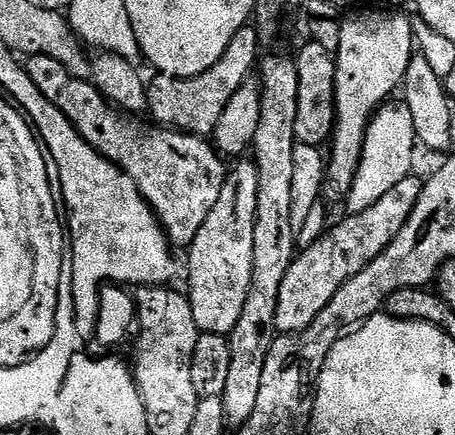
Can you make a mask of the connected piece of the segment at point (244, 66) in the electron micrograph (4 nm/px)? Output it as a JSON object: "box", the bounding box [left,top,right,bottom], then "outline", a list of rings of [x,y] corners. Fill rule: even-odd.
{"box":[147,24,262,135],"outline":[[[250,24],[244,26],[231,40],[227,52],[207,68],[199,76],[190,78],[172,78],[166,74],[157,74],[154,82],[147,86],[149,105],[147,114],[156,125],[171,130],[181,130],[185,134],[212,135],[215,124],[219,124],[219,116],[223,116],[223,108],[227,108],[231,96],[239,92],[244,82],[250,81],[252,72],[259,62],[259,51],[262,45],[257,39],[257,27]]]}

